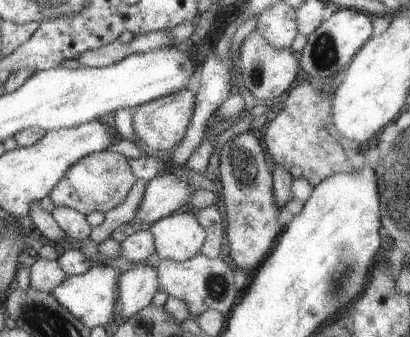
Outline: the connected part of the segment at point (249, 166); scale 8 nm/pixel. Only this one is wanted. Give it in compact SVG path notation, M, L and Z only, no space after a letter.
M251 130L229 138L219 148L219 180L227 212L227 256L237 264L237 268L243 268L251 276L269 256L283 230L277 222L281 208L275 204L275 188L271 188L271 182L275 180L271 180L265 152Z

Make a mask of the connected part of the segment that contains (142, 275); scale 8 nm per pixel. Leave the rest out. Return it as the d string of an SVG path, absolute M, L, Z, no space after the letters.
M139 264L139 266L129 268L119 278L119 298L117 298L115 312L119 312L121 318L131 318L135 312L139 312L151 304L151 298L157 290L159 290L159 278L157 278L155 264Z

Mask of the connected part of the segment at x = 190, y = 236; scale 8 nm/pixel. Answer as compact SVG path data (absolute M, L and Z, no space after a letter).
M173 212L151 224L149 232L155 240L155 260L171 262L185 262L197 256L207 234L195 212Z

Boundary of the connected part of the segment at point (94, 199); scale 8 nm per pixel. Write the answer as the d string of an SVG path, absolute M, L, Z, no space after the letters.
M95 152L95 154L79 160L67 172L67 176L63 176L63 180L55 186L55 190L51 192L49 198L53 200L55 206L73 208L85 216L91 212L107 214L109 210L113 210L127 198L127 194L135 182L137 182L137 176L133 174L133 168L131 168L131 164L127 164L125 156L121 156L117 152Z

